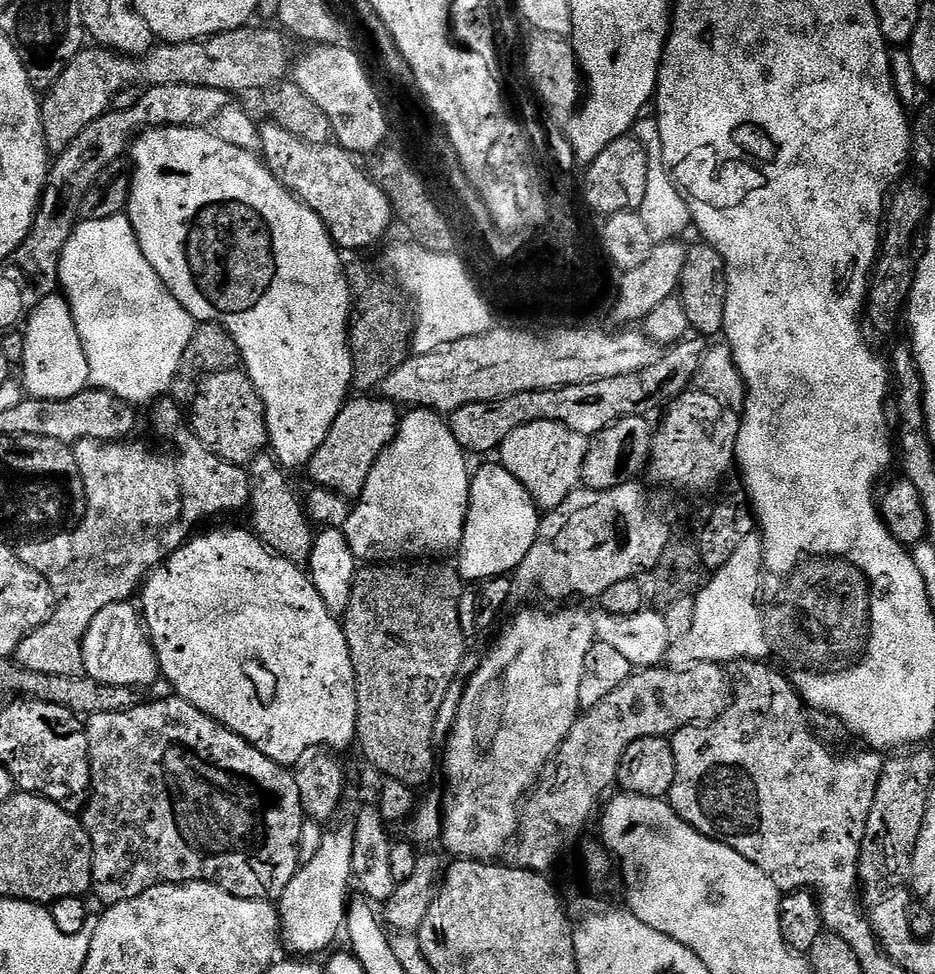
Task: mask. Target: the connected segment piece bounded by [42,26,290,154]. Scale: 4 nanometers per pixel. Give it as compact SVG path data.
M252 27L235 28L185 44L160 42L139 59L113 52L111 48L103 46L85 47L77 51L71 57L73 60L61 70L60 77L53 82L48 97L45 95L42 100L49 149L56 154L67 150L70 142L74 142L74 138L78 138L78 134L82 134L82 130L86 130L90 122L113 107L112 99L127 84L185 84L231 94L256 92L259 88L271 89L281 83L290 72L285 33Z

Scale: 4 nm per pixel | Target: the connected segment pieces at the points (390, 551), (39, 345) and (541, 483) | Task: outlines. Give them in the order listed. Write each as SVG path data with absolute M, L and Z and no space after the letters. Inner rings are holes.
M411 409L402 417L400 428L396 432L396 437L392 439L392 443L385 448L381 456L376 460L376 464L370 470L368 481L364 484L364 490L359 497L358 503L355 505L354 511L348 520L346 527L346 535L352 541L352 551L357 557L364 556L368 562L416 562L421 558L444 558L447 552L455 553L462 542L462 534L464 533L464 523L466 522L466 514L468 513L468 492L472 488L470 479L470 467L468 468L469 457L466 455L460 443L454 438L454 434L447 426L447 421L432 409Z
M41 299L26 321L28 337L24 344L24 376L23 383L29 397L38 400L65 400L74 398L74 394L85 391L82 382L90 382L86 378L88 359L82 356L83 346L78 346L80 334L74 334L75 322L70 322L72 310L66 310L67 299L62 302L46 302ZM48 308L54 308L54 332L46 326L46 320L36 320L33 316L48 316Z
M549 420L530 422L530 426L522 426L514 430L514 434L510 434L510 438L506 438L506 442L500 445L498 460L506 470L510 470L510 474L514 474L514 478L518 478L518 482L522 482L522 486L536 503L537 509L551 510L562 506L562 502L566 502L568 495L581 487L588 462L589 443L589 437L578 434L561 424Z

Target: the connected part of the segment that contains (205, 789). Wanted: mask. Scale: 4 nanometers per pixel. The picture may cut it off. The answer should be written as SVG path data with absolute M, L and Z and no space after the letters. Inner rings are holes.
M179 698L148 702L125 712L94 714L87 717L86 727L88 755L92 757L92 790L82 819L92 839L94 896L104 906L121 904L138 898L138 894L146 894L146 890L159 884L203 882L212 874L210 866L228 866L228 892L238 898L258 900L262 888L250 868L246 868L250 858L236 854L236 850L232 854L230 846L230 842L246 842L250 818L242 818L246 826L240 830L234 816L236 806L226 804L228 800L212 800L216 794L212 790L218 784L216 778L228 778L228 772L214 768L214 762L250 762L258 756L256 745Z

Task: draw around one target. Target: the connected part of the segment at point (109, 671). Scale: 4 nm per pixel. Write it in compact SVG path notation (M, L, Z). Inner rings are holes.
M128 602L111 604L96 615L94 622L90 622L90 630L84 636L84 672L90 678L110 686L144 690L157 683L162 673L160 659L156 656L141 613L132 606Z

